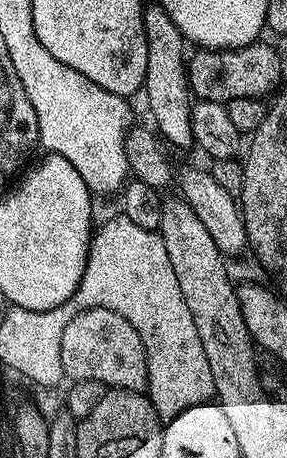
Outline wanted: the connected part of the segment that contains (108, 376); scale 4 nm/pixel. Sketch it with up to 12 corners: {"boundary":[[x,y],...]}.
{"boundary":[[116,311],[65,328],[75,382],[147,389],[147,350]]}

